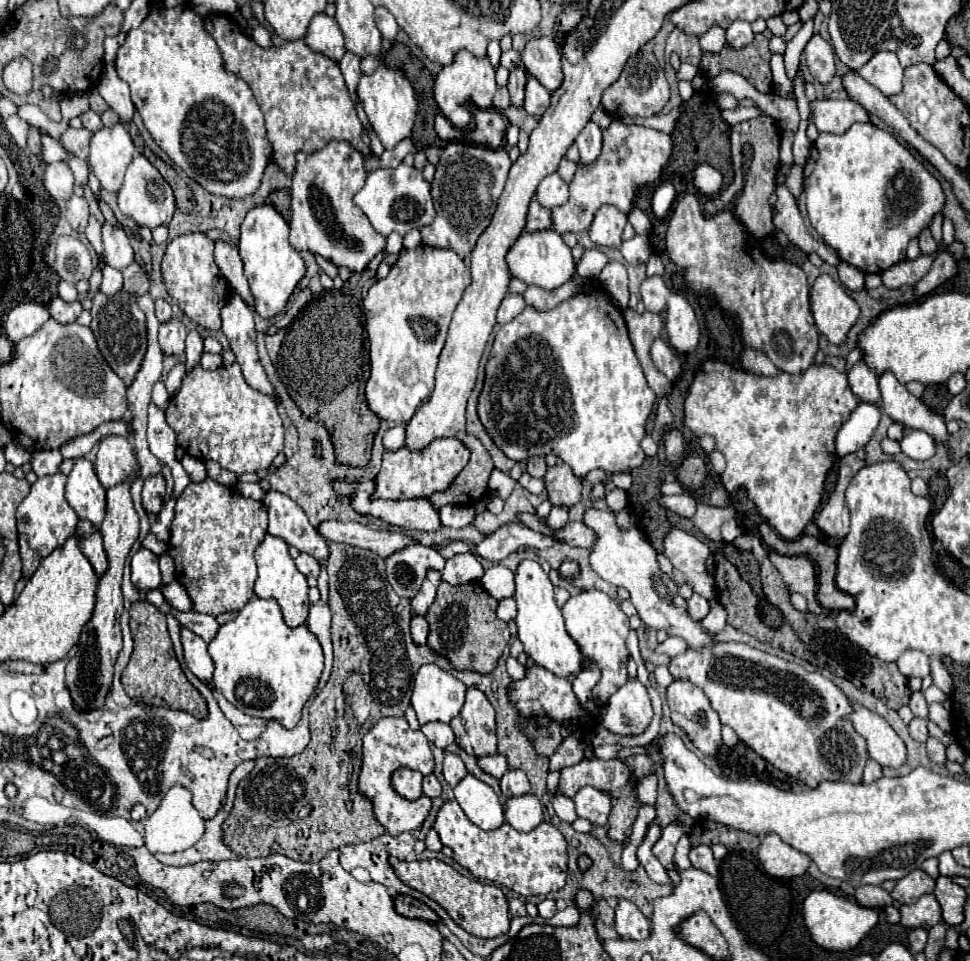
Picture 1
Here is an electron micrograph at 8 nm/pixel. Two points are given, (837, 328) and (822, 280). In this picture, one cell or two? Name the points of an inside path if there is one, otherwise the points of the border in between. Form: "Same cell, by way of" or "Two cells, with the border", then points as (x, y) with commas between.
Same cell, by way of (832, 304)

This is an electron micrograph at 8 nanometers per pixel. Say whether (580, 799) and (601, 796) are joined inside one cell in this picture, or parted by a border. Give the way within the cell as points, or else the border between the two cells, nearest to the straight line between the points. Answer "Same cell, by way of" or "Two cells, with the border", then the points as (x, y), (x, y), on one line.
Same cell, by way of (586, 795)

